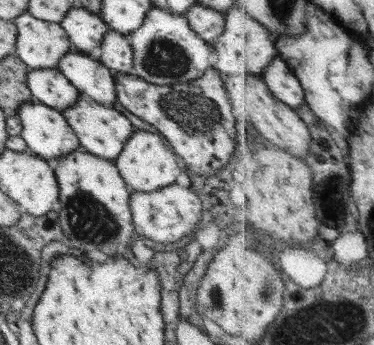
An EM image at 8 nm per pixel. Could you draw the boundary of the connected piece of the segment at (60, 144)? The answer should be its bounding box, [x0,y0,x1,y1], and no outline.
[17,102,80,164]

